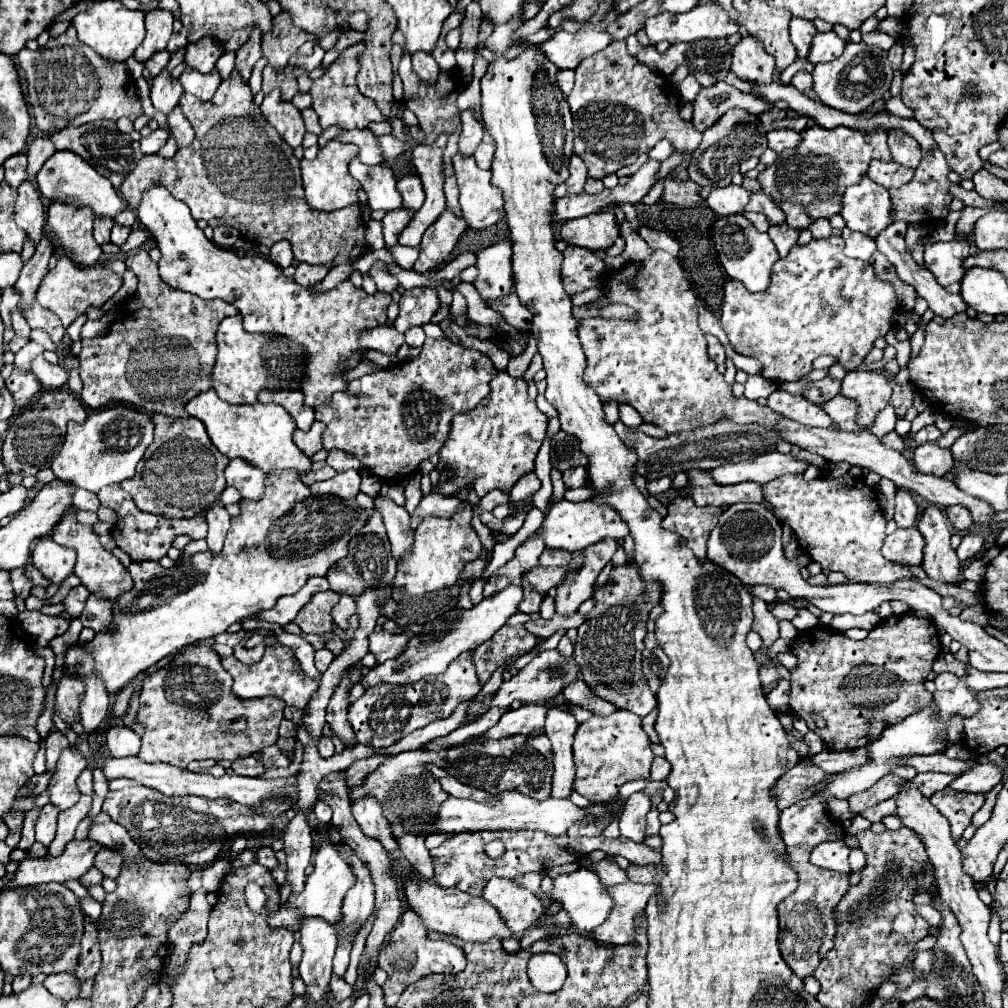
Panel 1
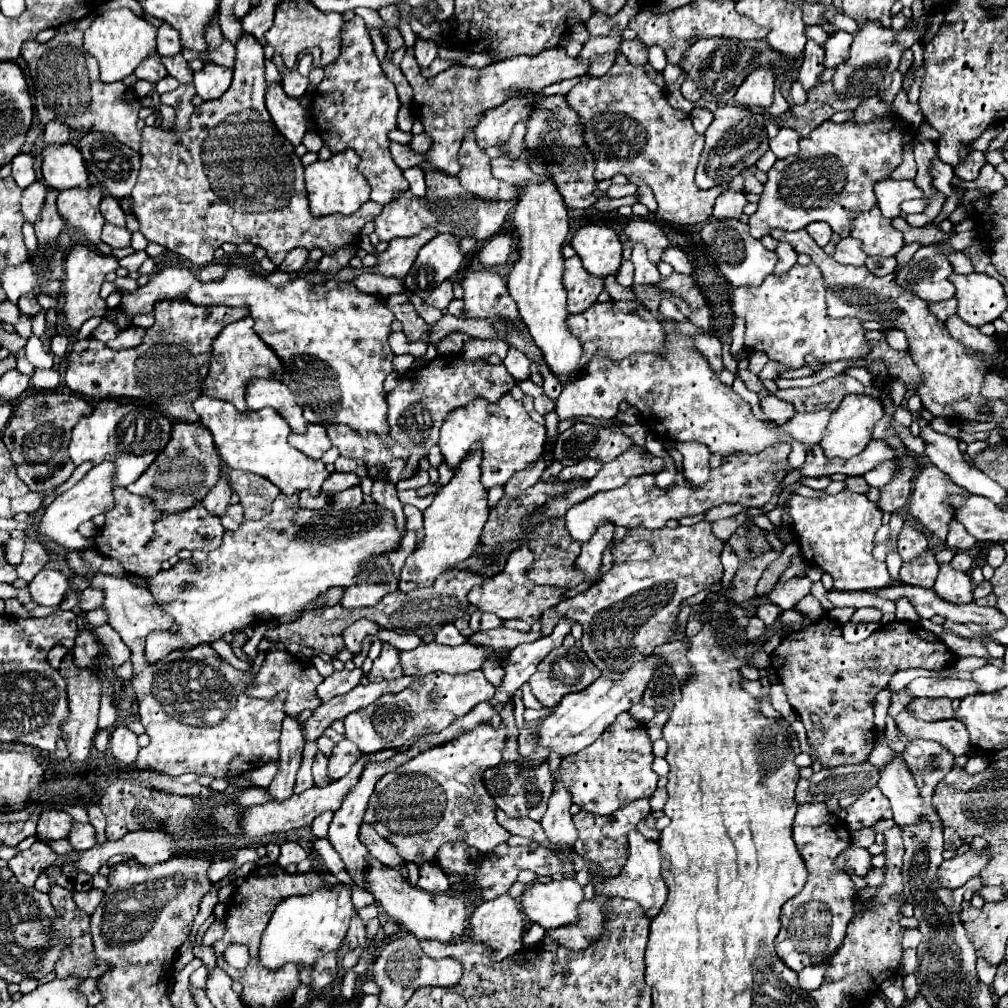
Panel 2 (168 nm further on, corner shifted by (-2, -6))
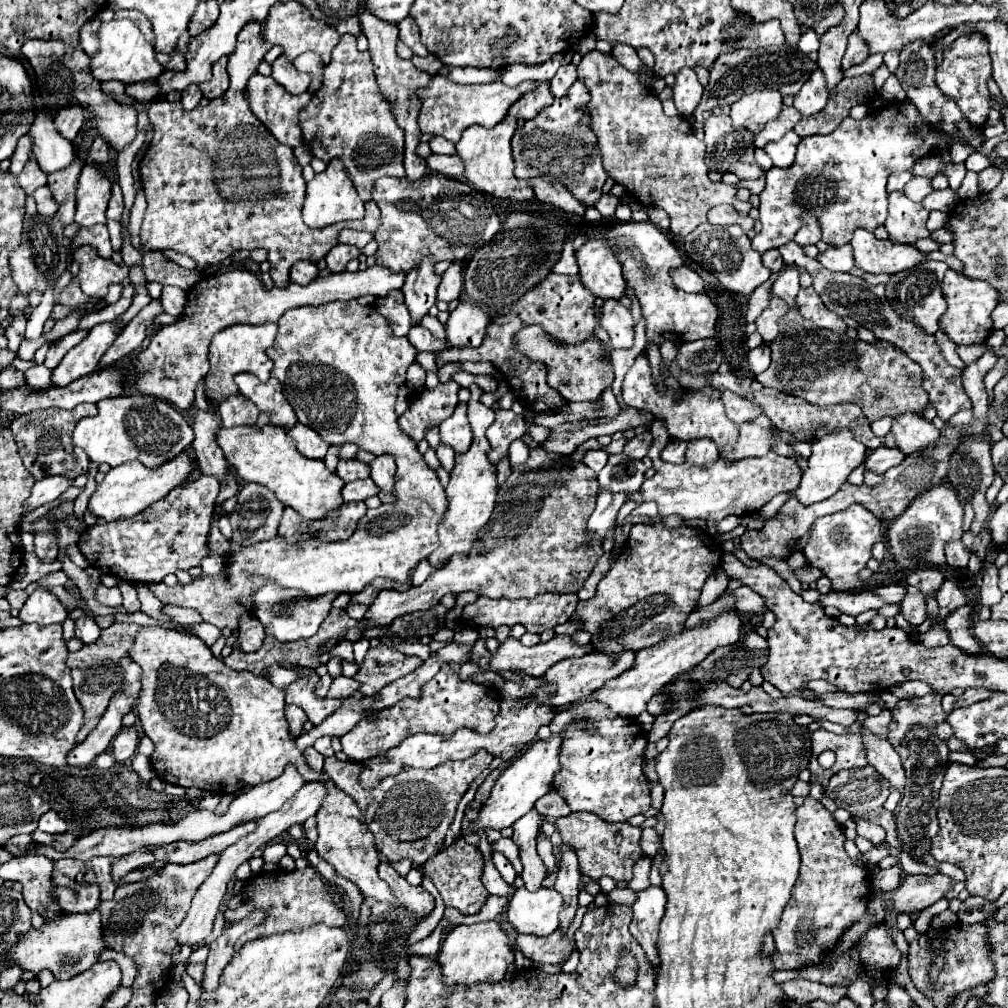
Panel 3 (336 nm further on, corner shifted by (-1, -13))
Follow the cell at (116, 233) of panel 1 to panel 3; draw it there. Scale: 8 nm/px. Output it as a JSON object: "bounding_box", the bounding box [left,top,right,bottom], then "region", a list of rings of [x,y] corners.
{"bounding_box":[72,226,114,258],"region":[[[92,226],[92,228],[80,228],[78,236],[72,240],[72,250],[76,250],[82,244],[90,244],[102,254],[102,258],[112,258],[114,250],[110,244],[110,236],[106,226]]]}

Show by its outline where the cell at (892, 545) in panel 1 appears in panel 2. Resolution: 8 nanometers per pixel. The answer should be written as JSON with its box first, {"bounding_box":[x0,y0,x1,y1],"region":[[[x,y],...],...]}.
{"bounding_box":[899,551,939,589],"region":[[[927,551],[927,555],[921,555],[919,559],[915,559],[915,563],[903,563],[899,581],[905,585],[931,589],[937,573],[939,573],[939,565],[935,561],[935,555]]]}

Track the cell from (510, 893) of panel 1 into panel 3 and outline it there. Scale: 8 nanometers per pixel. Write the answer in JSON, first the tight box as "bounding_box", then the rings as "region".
{"bounding_box":[438,920,514,984],"region":[[[496,920],[478,922],[472,926],[460,924],[446,936],[438,954],[438,962],[448,984],[472,984],[476,980],[498,982],[504,978],[508,966],[514,962],[514,948],[510,944],[510,934]]]}

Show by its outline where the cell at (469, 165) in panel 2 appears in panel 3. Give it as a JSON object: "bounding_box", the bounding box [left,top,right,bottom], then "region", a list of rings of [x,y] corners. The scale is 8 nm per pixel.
{"bounding_box":[456,116,532,202],"region":[[[510,116],[504,118],[500,124],[496,124],[494,128],[470,126],[462,132],[460,142],[456,144],[456,154],[462,158],[464,180],[470,186],[494,198],[522,202],[532,198],[532,188],[526,184],[526,180],[514,176],[514,156],[510,154],[510,138],[514,136],[514,130],[516,130],[516,120]]]}

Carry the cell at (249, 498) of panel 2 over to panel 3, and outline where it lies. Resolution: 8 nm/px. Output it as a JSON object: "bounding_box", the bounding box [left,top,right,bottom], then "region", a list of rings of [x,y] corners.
{"bounding_box":[230,482,284,546],"region":[[[246,482],[242,484],[242,488],[238,490],[238,504],[234,508],[234,512],[230,514],[230,524],[232,524],[232,542],[242,544],[242,546],[250,546],[258,540],[270,540],[278,534],[278,524],[282,518],[282,510],[284,504],[278,502],[276,494],[272,490],[266,490],[262,484],[254,484],[254,482]]]}

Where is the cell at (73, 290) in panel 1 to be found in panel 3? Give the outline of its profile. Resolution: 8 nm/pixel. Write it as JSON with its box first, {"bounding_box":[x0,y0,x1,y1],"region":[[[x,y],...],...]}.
{"bounding_box":[72,246,130,298],"region":[[[80,246],[72,254],[74,262],[78,262],[78,282],[86,296],[90,298],[104,298],[108,294],[108,286],[114,282],[122,282],[128,278],[130,268],[118,266],[112,260],[106,260],[98,256],[98,252],[92,246]]]}

